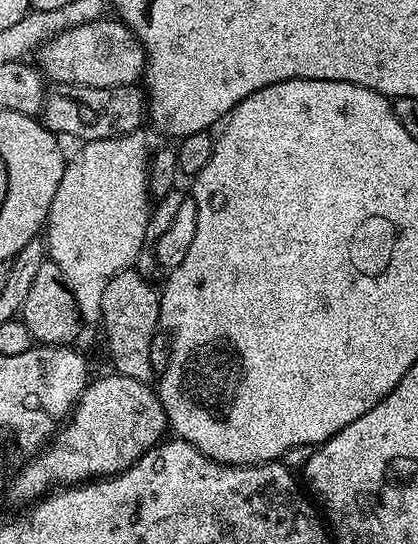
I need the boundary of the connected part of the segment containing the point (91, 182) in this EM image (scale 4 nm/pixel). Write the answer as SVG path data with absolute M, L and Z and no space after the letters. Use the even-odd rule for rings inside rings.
M144 132L128 133L122 137L87 141L77 154L65 163L63 179L59 179L59 191L51 199L47 222L47 257L59 267L63 283L75 295L75 303L86 326L96 326L101 319L103 291L107 283L124 269L132 269L138 262L137 237L147 235L147 223L151 210L149 195L149 158L151 145L145 142Z

